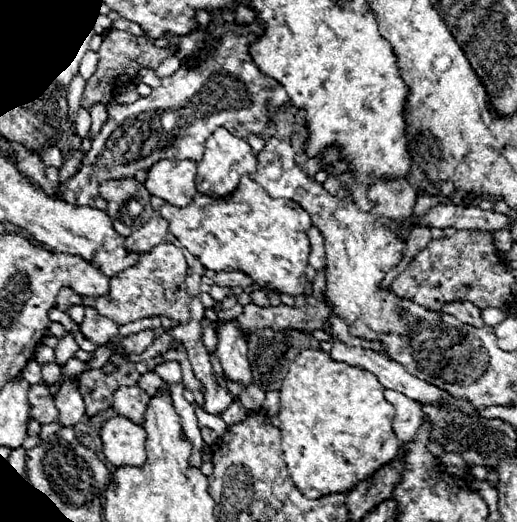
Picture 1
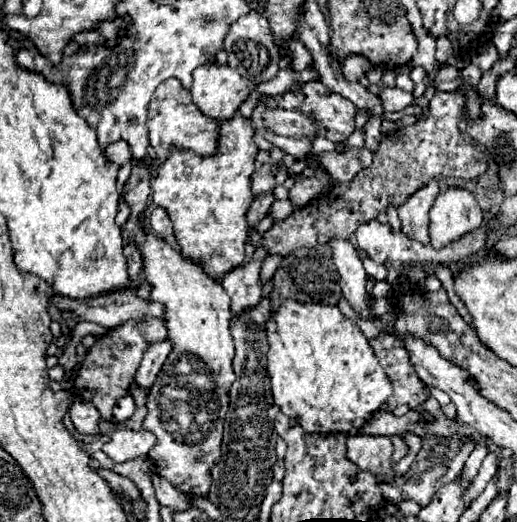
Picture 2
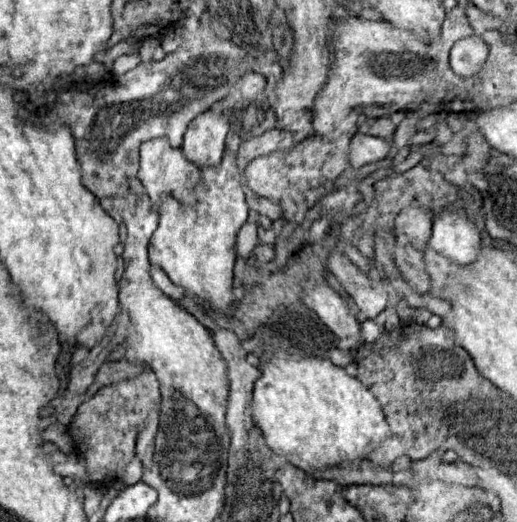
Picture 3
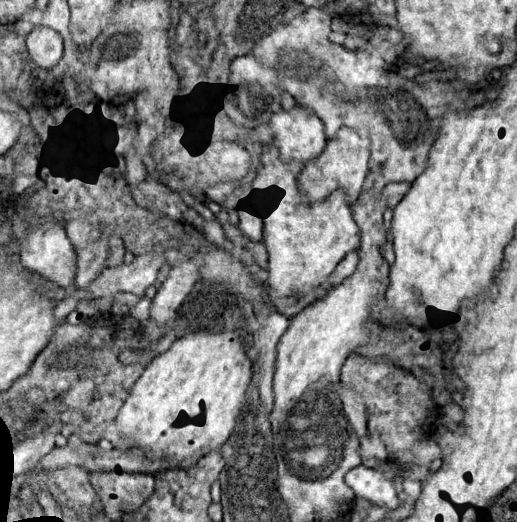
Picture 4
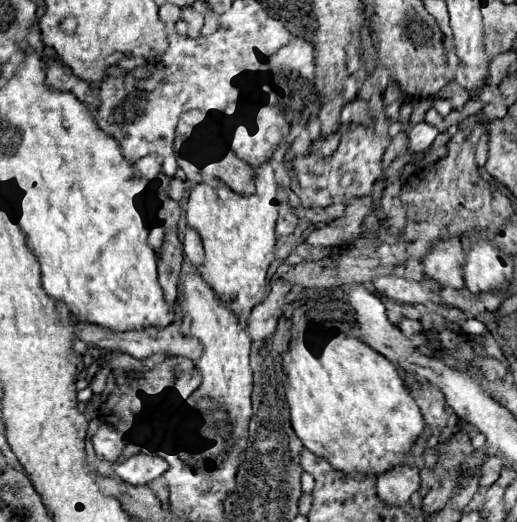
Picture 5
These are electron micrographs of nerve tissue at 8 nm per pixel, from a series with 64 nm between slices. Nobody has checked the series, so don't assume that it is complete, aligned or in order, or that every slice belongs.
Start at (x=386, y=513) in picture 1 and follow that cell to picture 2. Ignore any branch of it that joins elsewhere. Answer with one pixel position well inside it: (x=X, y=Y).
(x=372, y=453)

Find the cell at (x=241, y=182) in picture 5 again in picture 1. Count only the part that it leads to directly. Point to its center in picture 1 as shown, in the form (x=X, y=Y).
(x=226, y=158)

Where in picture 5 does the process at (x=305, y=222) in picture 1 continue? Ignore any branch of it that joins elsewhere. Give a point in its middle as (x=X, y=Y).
(x=239, y=238)

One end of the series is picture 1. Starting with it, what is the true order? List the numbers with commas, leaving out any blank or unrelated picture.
1, 3, 4, 2, 5

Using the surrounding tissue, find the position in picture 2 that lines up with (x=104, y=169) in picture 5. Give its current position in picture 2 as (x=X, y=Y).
(x=79, y=156)

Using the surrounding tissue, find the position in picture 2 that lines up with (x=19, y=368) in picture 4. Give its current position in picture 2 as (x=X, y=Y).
(x=487, y=336)

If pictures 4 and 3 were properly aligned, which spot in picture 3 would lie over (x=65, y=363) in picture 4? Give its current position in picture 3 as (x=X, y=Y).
(x=445, y=371)

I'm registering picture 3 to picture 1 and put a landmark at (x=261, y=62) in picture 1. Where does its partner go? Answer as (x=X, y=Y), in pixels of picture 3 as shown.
(x=68, y=135)

